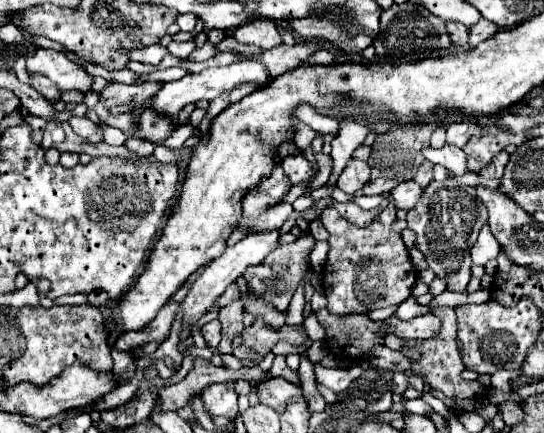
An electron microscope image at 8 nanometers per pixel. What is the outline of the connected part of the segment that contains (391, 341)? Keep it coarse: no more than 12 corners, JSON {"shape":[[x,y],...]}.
{"shape":[[435,308],[441,332],[429,340],[387,336],[391,350],[415,348],[411,372],[453,402],[481,398],[487,388],[467,382],[453,308]]}

